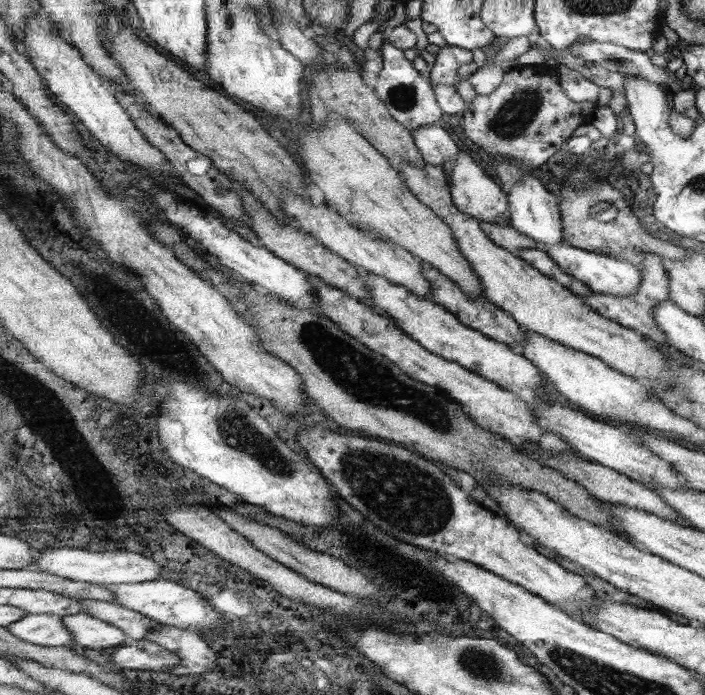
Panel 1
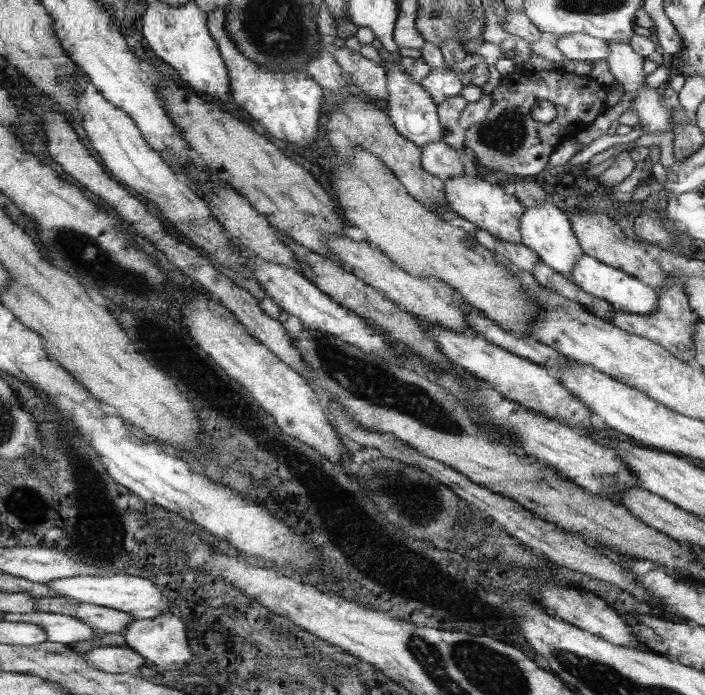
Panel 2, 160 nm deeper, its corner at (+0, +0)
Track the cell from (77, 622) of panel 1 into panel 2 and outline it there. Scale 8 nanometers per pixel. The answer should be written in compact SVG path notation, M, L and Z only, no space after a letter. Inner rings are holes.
M34 611L30 614L12 614L3 612L5 622L24 622L42 626L49 634L50 642L58 642L67 646L82 640L96 639L96 632L88 625L66 614L53 614L52 612Z

